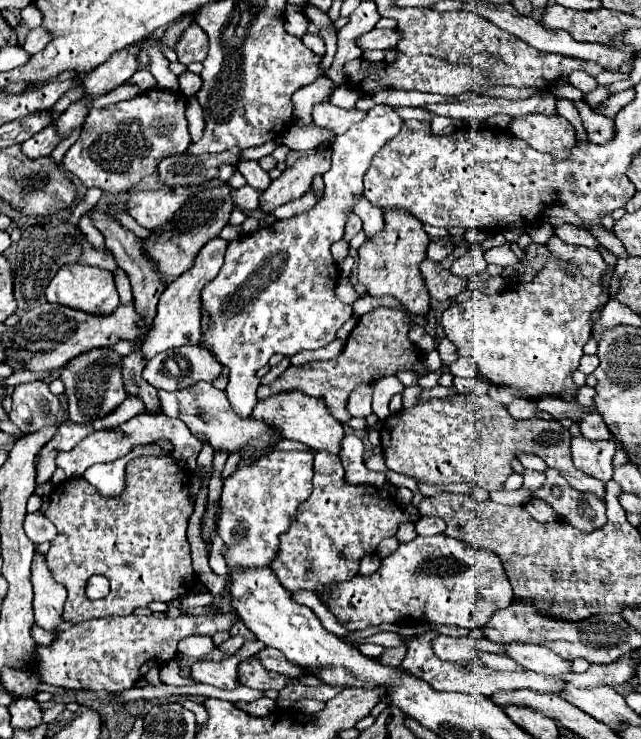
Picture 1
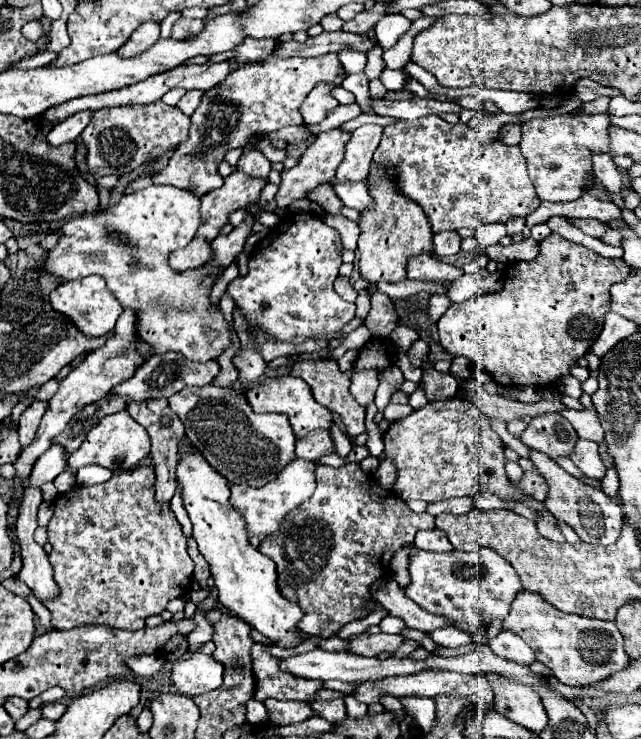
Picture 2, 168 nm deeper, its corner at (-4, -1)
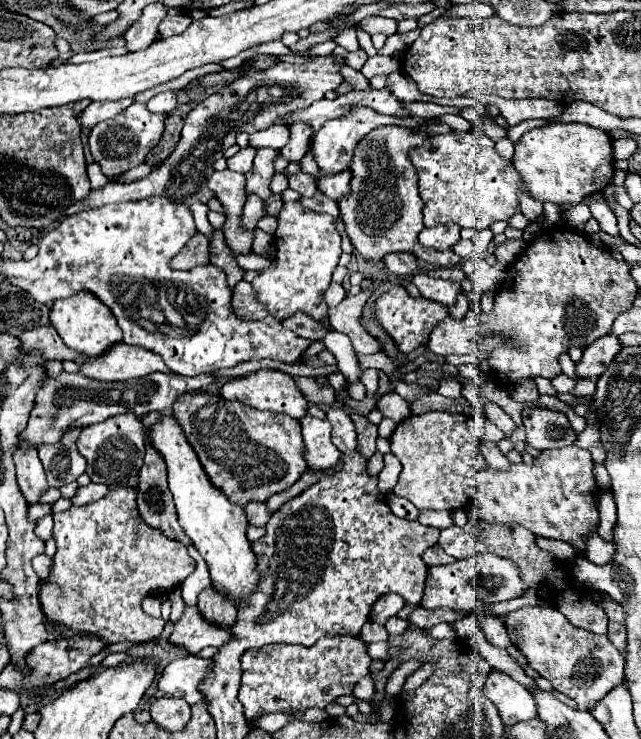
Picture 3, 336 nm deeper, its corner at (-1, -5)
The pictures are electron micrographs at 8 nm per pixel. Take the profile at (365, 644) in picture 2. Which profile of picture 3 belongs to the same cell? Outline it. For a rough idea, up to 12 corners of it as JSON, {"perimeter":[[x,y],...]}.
{"perimeter":[[357,636],[241,656],[247,720],[325,708],[369,674]]}

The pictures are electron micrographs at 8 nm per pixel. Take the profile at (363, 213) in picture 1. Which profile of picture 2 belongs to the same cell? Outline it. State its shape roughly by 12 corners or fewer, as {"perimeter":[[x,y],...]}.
{"perimeter":[[366,182],[334,184],[344,206],[364,212],[374,206]]}

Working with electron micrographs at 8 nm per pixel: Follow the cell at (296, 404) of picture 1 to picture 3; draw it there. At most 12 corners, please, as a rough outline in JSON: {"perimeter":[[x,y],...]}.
{"perimeter":[[257,370],[223,384],[225,400],[295,420],[307,400],[281,370]]}

